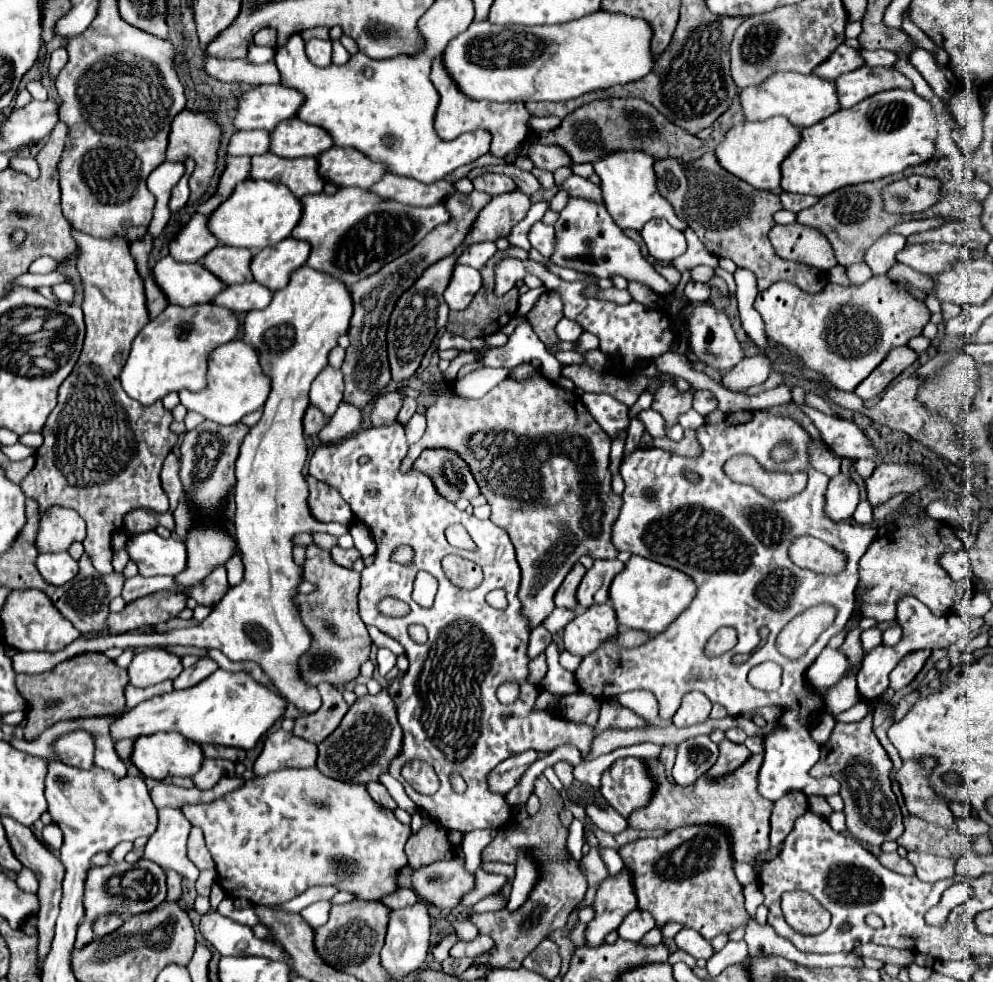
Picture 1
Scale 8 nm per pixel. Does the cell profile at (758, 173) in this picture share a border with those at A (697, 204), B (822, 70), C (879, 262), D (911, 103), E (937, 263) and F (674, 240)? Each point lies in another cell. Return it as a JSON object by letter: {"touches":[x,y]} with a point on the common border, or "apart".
{"A":{"touches":[740,178]},"B":"apart","C":"apart","D":{"touches":[785,157]},"E":"apart","F":"apart"}

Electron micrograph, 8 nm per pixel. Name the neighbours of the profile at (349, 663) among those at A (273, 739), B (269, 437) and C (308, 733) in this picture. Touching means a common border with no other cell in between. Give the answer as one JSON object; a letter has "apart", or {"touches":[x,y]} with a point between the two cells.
{"A":"apart","B":{"touches":[309,645]},"C":{"touches":[328,683]}}

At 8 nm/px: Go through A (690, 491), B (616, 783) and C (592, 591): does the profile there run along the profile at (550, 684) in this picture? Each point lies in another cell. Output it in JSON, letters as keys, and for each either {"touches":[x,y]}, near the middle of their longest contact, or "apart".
{"A":{"touches":[575,681]},"B":"apart","C":"apart"}

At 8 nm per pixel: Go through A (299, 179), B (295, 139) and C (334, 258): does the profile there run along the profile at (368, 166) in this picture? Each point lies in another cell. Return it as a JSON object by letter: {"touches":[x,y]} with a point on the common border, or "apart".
{"A":{"touches":[318,172]},"B":{"touches":[324,150]},"C":{"touches":[354,187]}}

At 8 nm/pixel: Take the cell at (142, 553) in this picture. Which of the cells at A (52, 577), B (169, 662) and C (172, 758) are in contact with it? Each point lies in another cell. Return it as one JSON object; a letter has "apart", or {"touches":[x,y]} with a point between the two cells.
{"A":"apart","B":"apart","C":"apart"}

